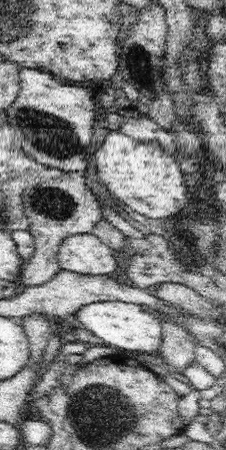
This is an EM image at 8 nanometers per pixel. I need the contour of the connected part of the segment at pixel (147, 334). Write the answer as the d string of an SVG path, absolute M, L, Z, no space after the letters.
M100 301L82 306L74 318L83 323L89 329L103 339L108 346L119 347L124 351L136 352L139 354L158 354L162 345L162 324L161 318L152 310L145 311L137 303L126 303L119 301Z

